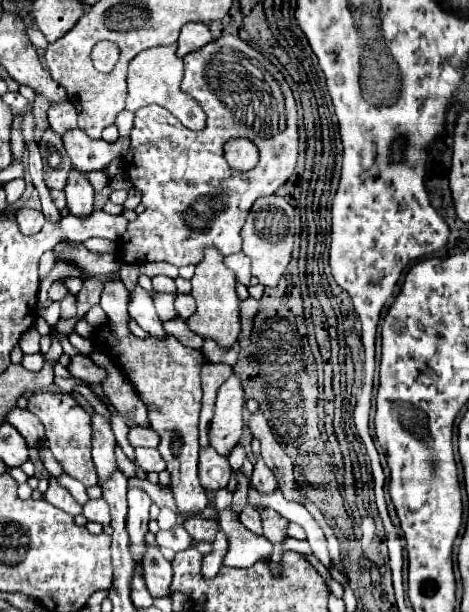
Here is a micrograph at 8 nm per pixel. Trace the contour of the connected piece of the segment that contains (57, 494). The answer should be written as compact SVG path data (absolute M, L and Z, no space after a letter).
M55 477L49 479L49 489L47 489L47 493L45 493L43 497L45 497L51 505L55 505L55 507L59 507L59 509L63 509L63 511L67 511L67 513L71 513L71 515L79 515L79 513L83 511L83 507L71 497L71 493L69 493L65 487L61 487L61 485L57 483Z

